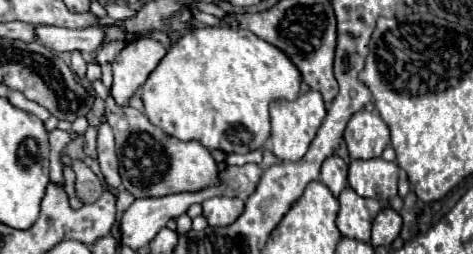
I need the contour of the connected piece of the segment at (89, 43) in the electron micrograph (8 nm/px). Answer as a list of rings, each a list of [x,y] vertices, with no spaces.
[[[39,26],[37,38],[53,52],[95,52],[101,48],[103,38],[105,38],[105,28],[103,26],[87,26],[81,30],[71,30],[71,28],[57,28],[57,26]]]

